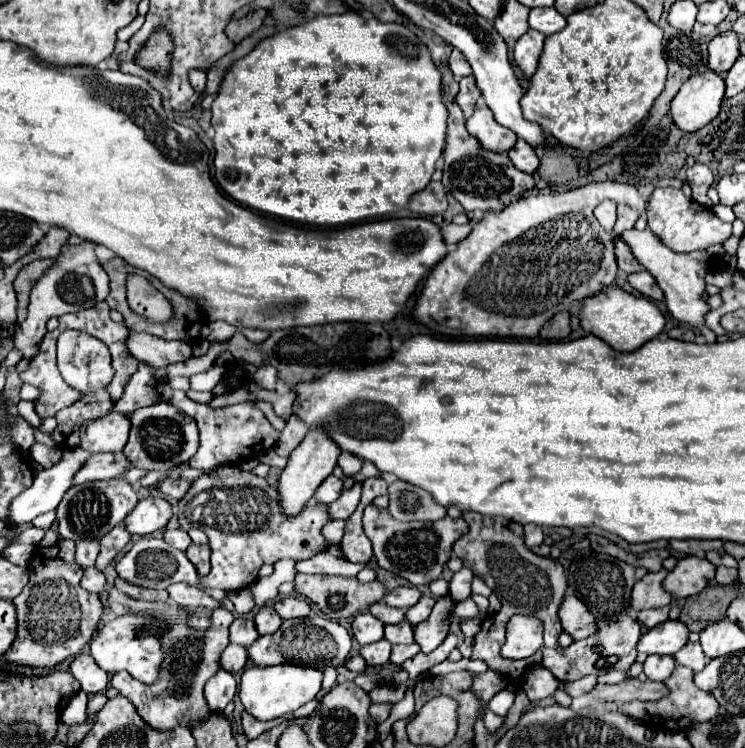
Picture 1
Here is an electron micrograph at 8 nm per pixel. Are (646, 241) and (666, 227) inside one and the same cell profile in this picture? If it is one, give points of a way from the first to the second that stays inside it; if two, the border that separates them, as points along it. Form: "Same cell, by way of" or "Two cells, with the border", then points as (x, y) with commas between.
Two cells, with the border (647, 227), (654, 233), (656, 238), (660, 239), (660, 242), (663, 242), (674, 252), (707, 251)

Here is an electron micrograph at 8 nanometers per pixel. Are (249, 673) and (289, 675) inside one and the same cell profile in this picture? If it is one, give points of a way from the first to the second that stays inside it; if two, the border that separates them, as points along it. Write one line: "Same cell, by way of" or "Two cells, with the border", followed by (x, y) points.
Same cell, by way of (269, 680)

